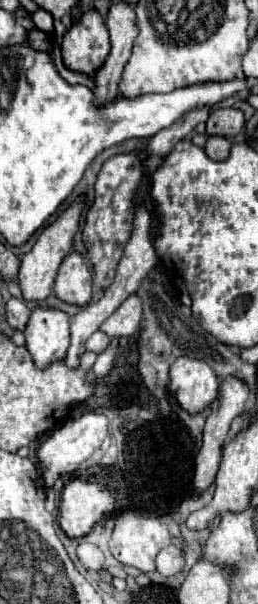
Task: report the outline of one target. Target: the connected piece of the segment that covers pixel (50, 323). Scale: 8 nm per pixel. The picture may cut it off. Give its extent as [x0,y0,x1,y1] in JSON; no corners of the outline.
[24,307,70,369]

